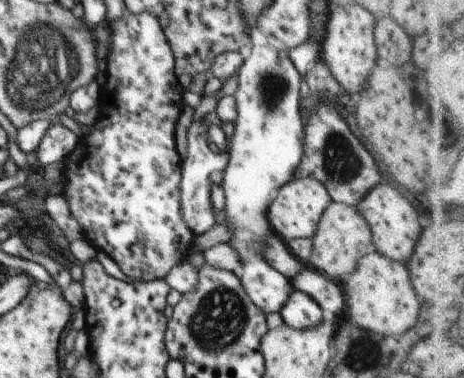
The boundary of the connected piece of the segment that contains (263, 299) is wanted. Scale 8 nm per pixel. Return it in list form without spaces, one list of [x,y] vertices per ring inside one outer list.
[[[253,45],[250,56],[244,60],[242,66],[237,70],[236,78],[238,88],[234,94],[237,106],[237,119],[234,122],[235,130],[231,138],[228,138],[226,152],[229,154],[228,166],[223,171],[224,180],[221,183],[225,192],[226,220],[233,226],[233,238],[228,244],[236,250],[242,259],[241,280],[244,290],[248,293],[250,300],[262,312],[276,314],[280,312],[291,292],[294,290],[290,279],[273,269],[261,255],[263,238],[272,232],[272,227],[267,219],[267,212],[272,202],[277,198],[279,190],[290,181],[292,172],[300,164],[303,155],[303,140],[305,127],[302,126],[300,116],[300,90],[301,75],[287,51],[276,50],[273,46]]]

